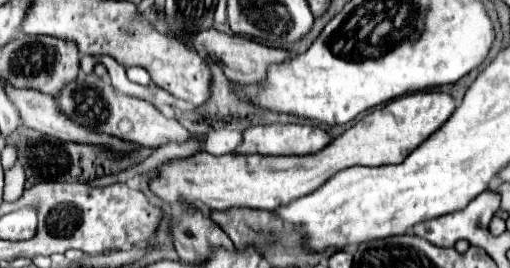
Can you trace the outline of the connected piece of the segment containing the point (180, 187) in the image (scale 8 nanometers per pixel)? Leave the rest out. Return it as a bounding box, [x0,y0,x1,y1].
[149,92,455,210]

